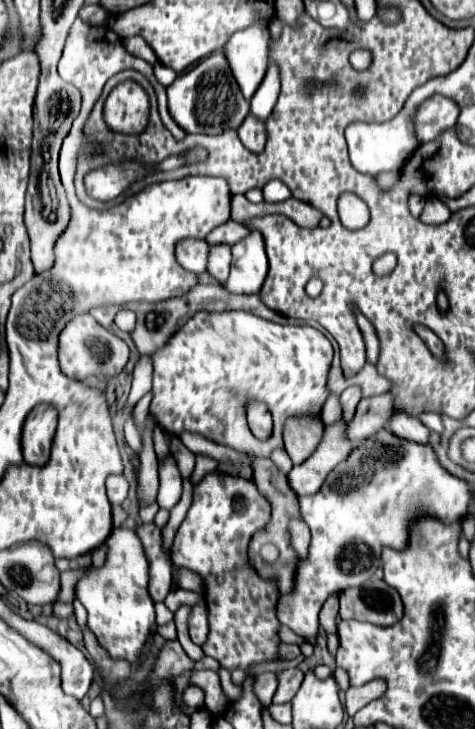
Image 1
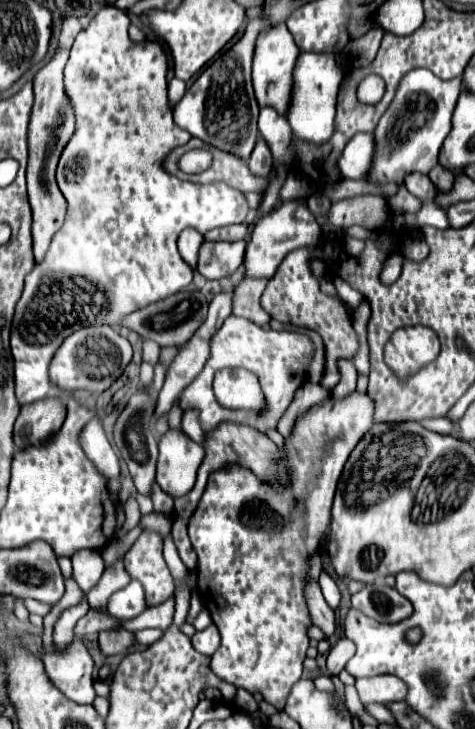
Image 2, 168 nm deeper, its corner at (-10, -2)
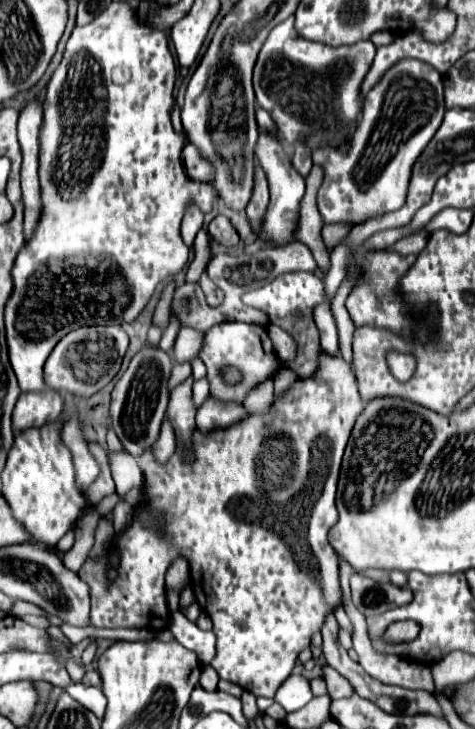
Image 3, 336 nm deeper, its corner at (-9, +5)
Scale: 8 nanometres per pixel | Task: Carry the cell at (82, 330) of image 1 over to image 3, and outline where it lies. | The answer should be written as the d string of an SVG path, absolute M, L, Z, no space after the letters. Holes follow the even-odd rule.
M93 325L75 329L65 335L49 355L45 363L45 383L55 391L69 391L77 397L91 397L119 373L127 345L129 337L121 325Z

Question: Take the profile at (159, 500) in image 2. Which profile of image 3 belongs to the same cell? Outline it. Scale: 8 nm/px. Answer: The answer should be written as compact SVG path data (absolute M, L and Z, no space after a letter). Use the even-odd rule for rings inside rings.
M163 423L161 425L161 435L159 435L159 439L157 439L157 443L153 445L153 455L155 455L155 459L157 459L157 463L167 463L169 461L169 457L173 455L173 451L175 451L175 439L173 439L173 429L167 425L167 423Z

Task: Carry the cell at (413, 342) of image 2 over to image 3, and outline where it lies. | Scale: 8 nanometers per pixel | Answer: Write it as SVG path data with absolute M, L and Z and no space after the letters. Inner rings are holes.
M389 351L387 353L387 363L391 367L391 375L399 381L407 381L411 379L411 375L415 373L415 357L407 355L407 353L399 353L399 351Z

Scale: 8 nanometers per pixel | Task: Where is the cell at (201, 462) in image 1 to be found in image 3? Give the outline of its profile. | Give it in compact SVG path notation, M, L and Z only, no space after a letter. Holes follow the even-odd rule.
M203 377L203 379L199 379L199 381L193 383L193 403L195 403L195 407L201 407L201 403L203 403L207 397L209 397L209 383L207 383L207 379Z

